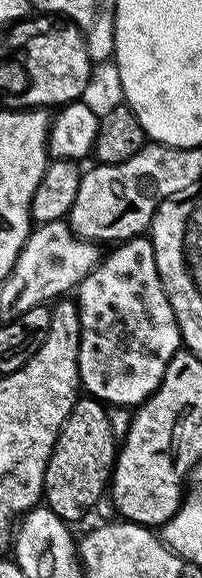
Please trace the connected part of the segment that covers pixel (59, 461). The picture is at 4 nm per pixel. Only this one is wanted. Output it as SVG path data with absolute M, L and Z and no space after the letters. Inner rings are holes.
M93 397L79 398L56 437L56 445L44 473L42 493L45 506L65 521L91 514L107 494L115 458L116 438L110 424L110 411Z

